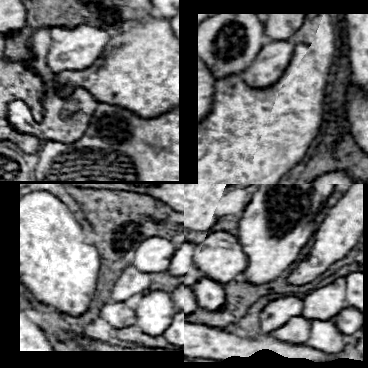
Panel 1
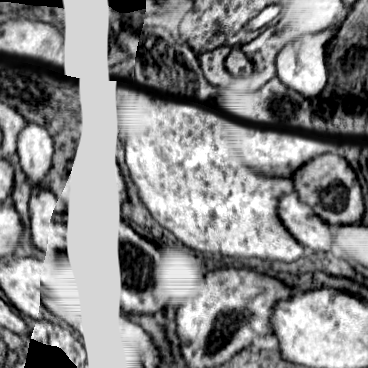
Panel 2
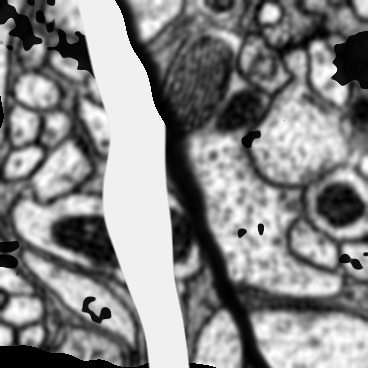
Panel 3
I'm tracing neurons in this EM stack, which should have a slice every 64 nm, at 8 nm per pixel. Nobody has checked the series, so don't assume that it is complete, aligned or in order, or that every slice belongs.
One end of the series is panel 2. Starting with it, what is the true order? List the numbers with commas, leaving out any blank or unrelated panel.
2, 1, 3

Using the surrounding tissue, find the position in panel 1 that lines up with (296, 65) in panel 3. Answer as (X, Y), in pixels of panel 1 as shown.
(70, 83)

